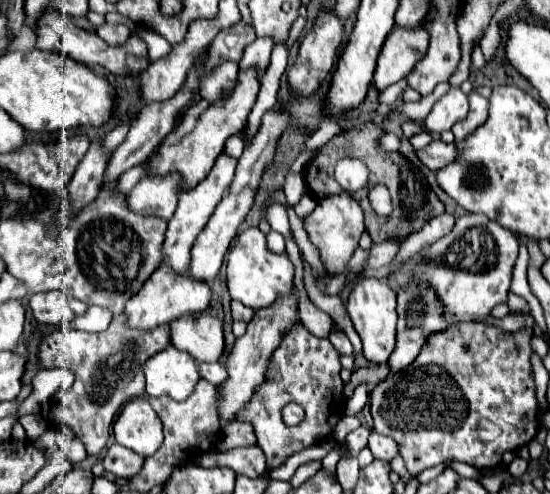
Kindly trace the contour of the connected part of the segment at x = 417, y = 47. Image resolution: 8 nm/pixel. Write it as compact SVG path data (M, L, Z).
M420 26L412 30L394 28L382 44L372 86L382 92L386 86L402 80L406 72L410 72L414 64L426 54L426 46L428 34Z

